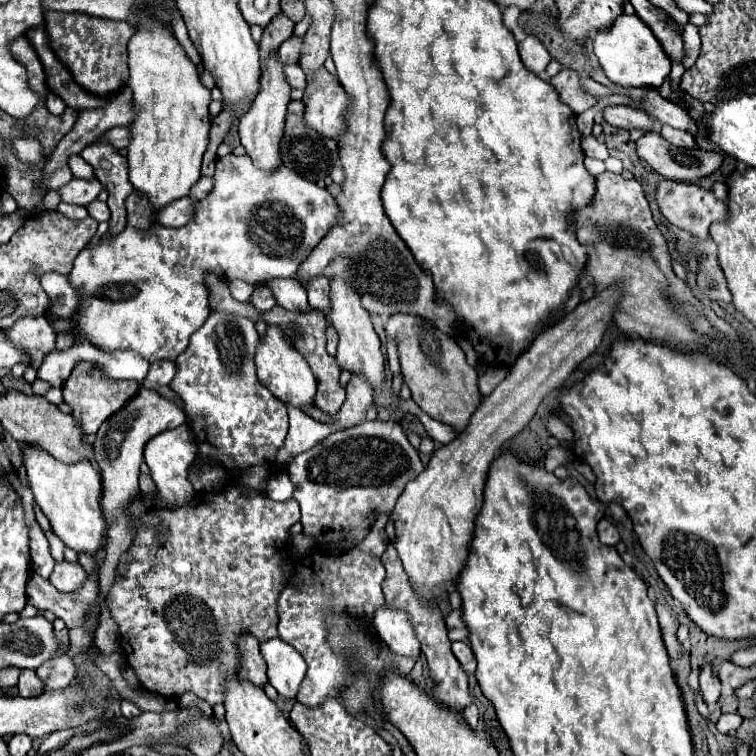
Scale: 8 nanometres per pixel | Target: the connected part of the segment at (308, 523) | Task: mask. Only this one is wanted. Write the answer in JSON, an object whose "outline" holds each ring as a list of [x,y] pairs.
{"outline":[[[363,421],[361,425],[333,433],[311,451],[295,457],[293,463],[287,467],[287,473],[295,485],[293,499],[297,499],[301,507],[303,531],[307,531],[307,535],[313,535],[319,547],[329,547],[337,541],[351,541],[353,545],[363,541],[377,515],[389,513],[395,507],[395,501],[403,493],[405,485],[421,471],[423,465],[419,453],[407,441],[401,425],[381,421]]]}

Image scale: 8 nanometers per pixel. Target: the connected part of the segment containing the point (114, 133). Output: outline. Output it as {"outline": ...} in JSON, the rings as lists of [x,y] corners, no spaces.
{"outline":[[[113,127],[111,131],[105,131],[99,135],[99,139],[107,139],[115,149],[125,149],[129,143],[129,127]]]}

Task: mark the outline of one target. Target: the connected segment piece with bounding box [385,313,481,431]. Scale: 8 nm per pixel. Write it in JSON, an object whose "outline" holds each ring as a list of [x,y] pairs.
{"outline":[[[403,313],[387,319],[385,333],[397,341],[401,373],[411,389],[413,401],[429,417],[463,431],[481,403],[481,393],[477,389],[477,371],[465,361],[465,353],[455,339],[439,331],[429,319]]]}

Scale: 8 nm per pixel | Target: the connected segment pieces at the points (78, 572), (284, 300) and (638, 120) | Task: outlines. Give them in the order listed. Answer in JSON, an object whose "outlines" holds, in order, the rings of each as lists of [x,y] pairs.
{"outlines":[[[[63,561],[63,563],[57,563],[49,581],[51,585],[57,589],[57,591],[75,591],[77,587],[81,587],[85,579],[85,571],[79,563],[69,563],[69,561]]],[[[271,279],[267,283],[263,283],[265,287],[269,287],[277,299],[277,303],[289,311],[307,311],[309,303],[307,303],[307,291],[305,287],[297,281],[297,279]]],[[[609,105],[603,111],[603,117],[607,123],[621,127],[621,129],[643,129],[651,131],[653,129],[653,119],[643,111],[635,107],[625,107],[625,105]]]]}

